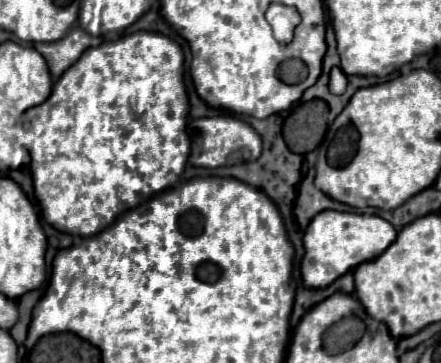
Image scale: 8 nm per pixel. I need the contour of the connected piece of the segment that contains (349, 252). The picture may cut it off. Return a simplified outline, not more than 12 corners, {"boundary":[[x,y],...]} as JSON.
{"boundary":[[319,212],[303,236],[307,288],[379,256],[397,230],[379,216]]}

